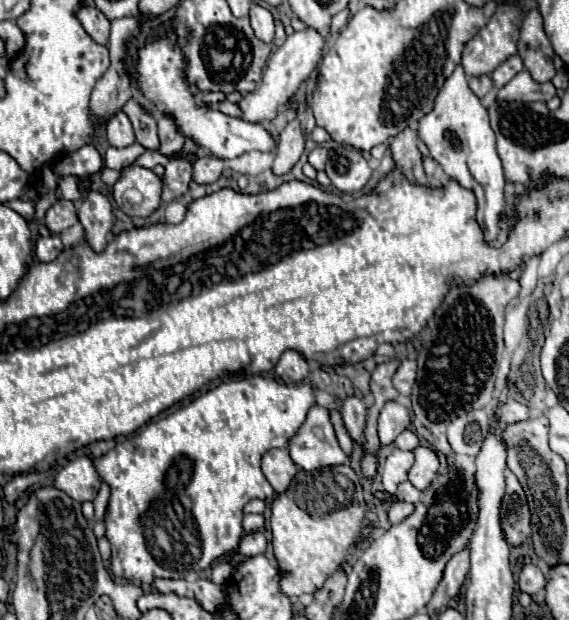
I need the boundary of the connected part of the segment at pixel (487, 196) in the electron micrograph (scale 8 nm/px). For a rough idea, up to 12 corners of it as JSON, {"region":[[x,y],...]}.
{"region":[[463,66],[445,80],[419,138],[475,194],[485,242],[505,214],[489,114]]}

